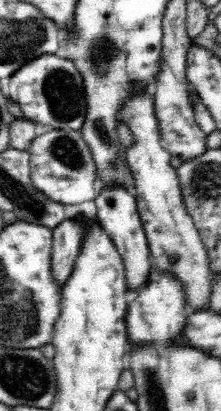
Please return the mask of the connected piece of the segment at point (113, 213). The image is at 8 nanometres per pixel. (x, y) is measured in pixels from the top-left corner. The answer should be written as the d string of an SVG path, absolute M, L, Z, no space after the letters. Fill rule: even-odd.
M99 186L99 192L94 201L100 227L111 238L123 258L125 278L127 278L127 287L131 294L151 275L151 267L147 262L148 241L135 196L126 186Z

